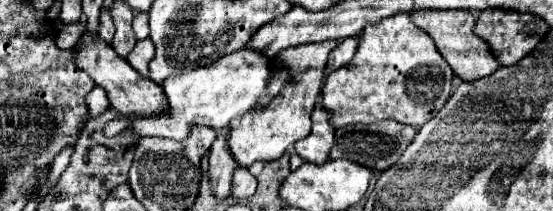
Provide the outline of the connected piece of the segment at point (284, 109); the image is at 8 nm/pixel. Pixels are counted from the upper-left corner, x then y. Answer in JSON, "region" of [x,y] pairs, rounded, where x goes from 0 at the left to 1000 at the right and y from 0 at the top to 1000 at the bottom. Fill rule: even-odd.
{"region":[[[579,194],[579,204],[553,204],[542,223],[521,223],[521,242],[506,242],[499,280],[528,336],[528,374],[535,374],[535,412],[514,412],[477,526],[452,526],[448,545],[438,545],[434,564],[420,564],[412,592],[412,687],[430,782],[452,791],[463,754],[470,763],[492,763],[506,754],[514,716],[532,687],[535,668],[550,659],[564,602],[561,536],[571,498],[571,469],[582,422],[586,374],[586,318],[593,299],[593,251],[611,223],[611,194]]]}

